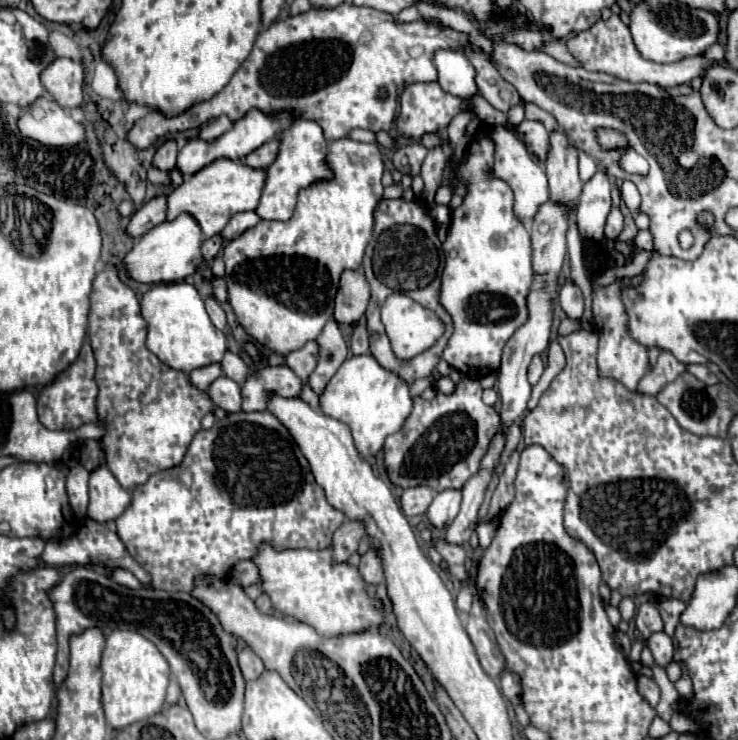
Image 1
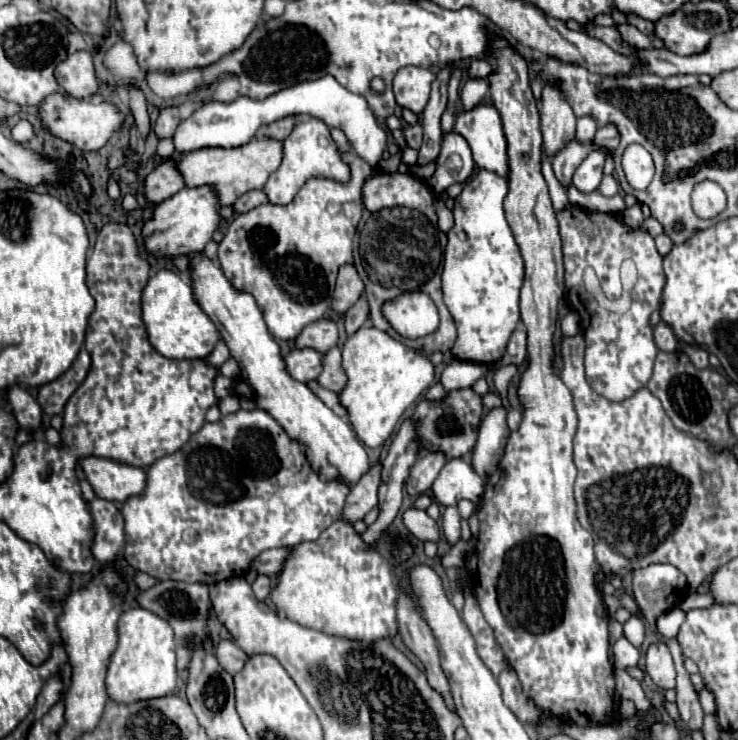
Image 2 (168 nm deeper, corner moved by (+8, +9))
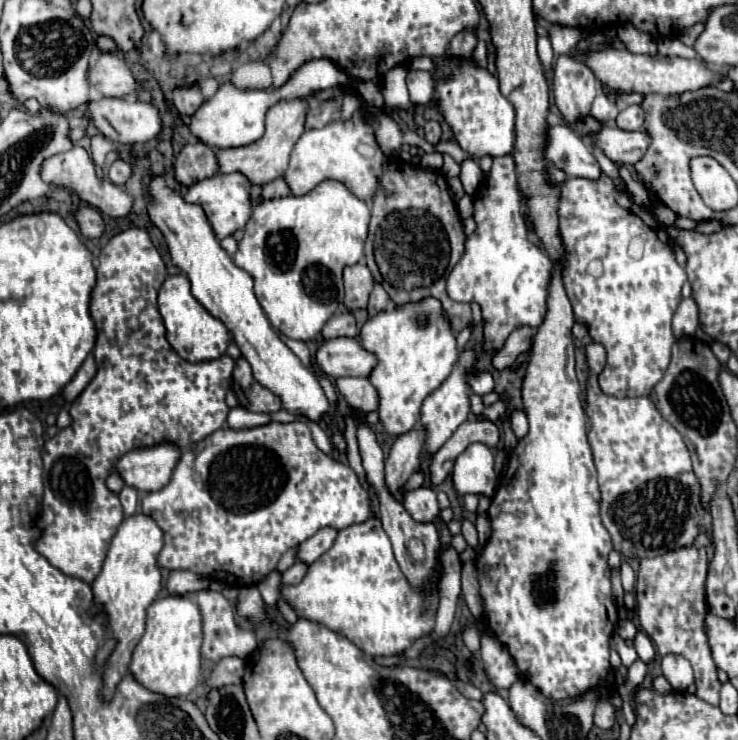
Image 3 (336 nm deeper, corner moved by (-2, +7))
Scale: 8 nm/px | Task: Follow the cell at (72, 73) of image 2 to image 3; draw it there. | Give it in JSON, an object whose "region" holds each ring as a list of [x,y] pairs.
{"region":[[[100,54],[88,68],[88,82],[102,94],[122,98],[138,86],[130,66],[116,54]]]}

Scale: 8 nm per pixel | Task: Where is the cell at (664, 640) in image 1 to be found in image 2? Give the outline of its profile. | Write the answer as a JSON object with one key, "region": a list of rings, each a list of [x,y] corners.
{"region":[[[662,642],[650,644],[646,652],[646,672],[664,690],[670,690],[676,686],[676,670],[666,644]]]}

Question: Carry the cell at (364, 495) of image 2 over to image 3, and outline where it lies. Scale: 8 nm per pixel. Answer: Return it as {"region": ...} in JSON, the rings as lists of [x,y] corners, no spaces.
{"region":[[[414,428],[406,434],[400,434],[390,448],[384,468],[384,480],[390,494],[394,494],[406,480],[420,468],[420,448],[424,442],[424,430]]]}

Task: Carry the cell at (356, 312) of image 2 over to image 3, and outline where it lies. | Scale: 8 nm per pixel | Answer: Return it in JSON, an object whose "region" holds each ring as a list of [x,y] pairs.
{"region":[[[376,284],[374,286],[374,290],[372,290],[372,294],[370,294],[370,302],[368,302],[368,318],[372,318],[372,316],[376,316],[378,312],[384,312],[386,308],[388,308],[388,304],[390,304],[390,298],[388,298],[388,294],[384,292],[384,288],[380,286],[380,284]]]}

